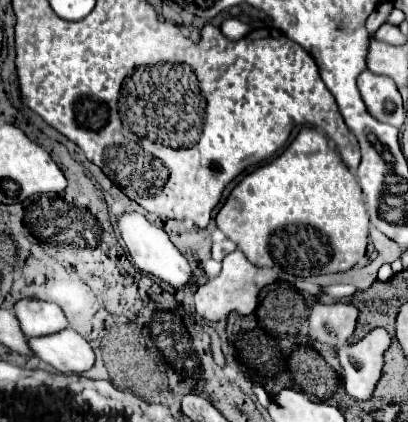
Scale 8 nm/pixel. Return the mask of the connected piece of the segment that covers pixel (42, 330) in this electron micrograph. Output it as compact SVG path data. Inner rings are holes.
M22 299L16 303L16 315L26 337L34 335L52 335L68 327L64 311L56 303Z

